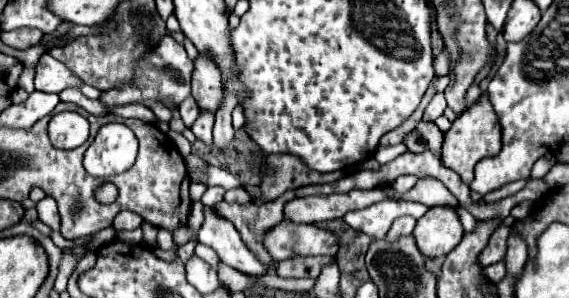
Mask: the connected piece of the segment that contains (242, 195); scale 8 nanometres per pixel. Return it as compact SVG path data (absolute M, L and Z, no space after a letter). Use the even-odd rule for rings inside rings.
M236 188L236 190L228 190L226 192L226 202L236 202L236 204L248 204L252 202L250 194L244 188Z

